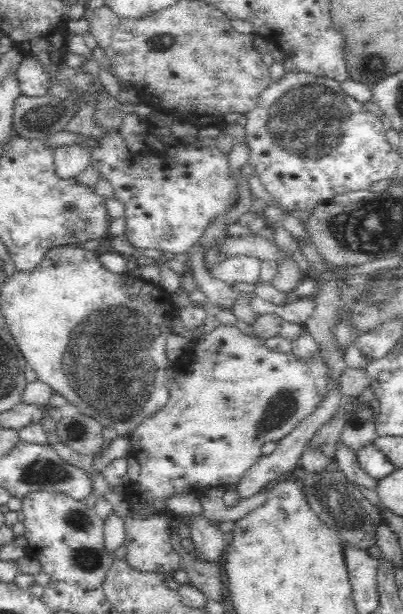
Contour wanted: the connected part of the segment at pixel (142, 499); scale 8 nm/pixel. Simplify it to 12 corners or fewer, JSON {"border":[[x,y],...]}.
{"border":[[228,317],[128,437],[125,561],[159,573],[172,496],[238,485],[334,388],[320,349]]}

